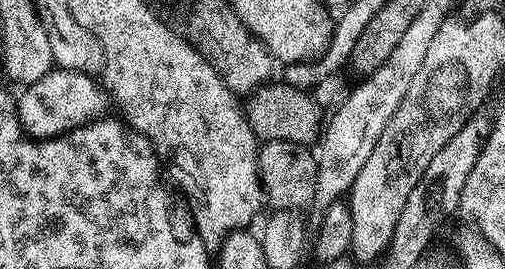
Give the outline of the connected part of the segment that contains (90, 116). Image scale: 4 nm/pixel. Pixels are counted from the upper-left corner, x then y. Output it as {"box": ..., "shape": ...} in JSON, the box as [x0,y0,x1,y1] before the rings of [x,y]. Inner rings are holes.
{"box":[16,68,108,141],"shape":[[[52,68],[44,79],[38,79],[36,83],[25,86],[16,97],[16,121],[27,138],[39,141],[49,141],[52,137],[63,137],[82,125],[89,125],[91,121],[97,121],[103,116],[108,105],[108,93],[105,88],[91,74],[80,71],[68,71],[67,69]]]}

